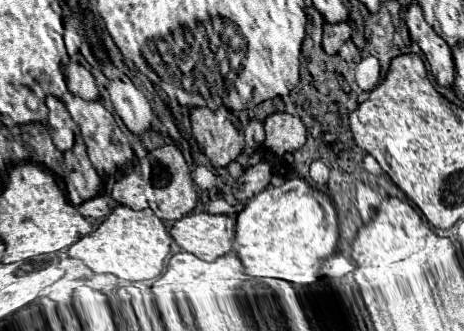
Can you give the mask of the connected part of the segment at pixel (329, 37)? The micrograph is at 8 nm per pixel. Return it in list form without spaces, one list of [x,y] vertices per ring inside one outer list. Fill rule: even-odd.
[[[325,23],[323,25],[323,49],[327,55],[339,53],[341,45],[349,39],[351,39],[351,27],[347,23],[335,23],[335,25]]]

